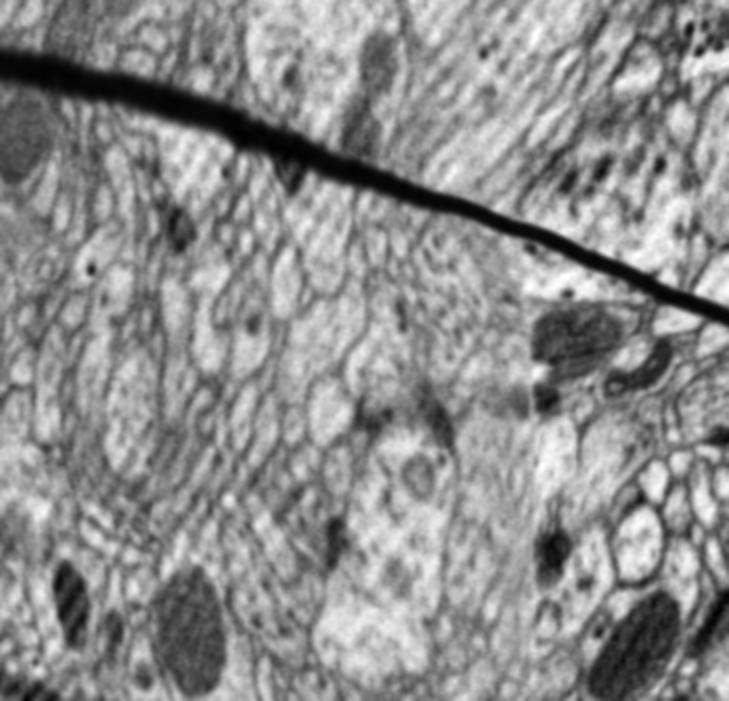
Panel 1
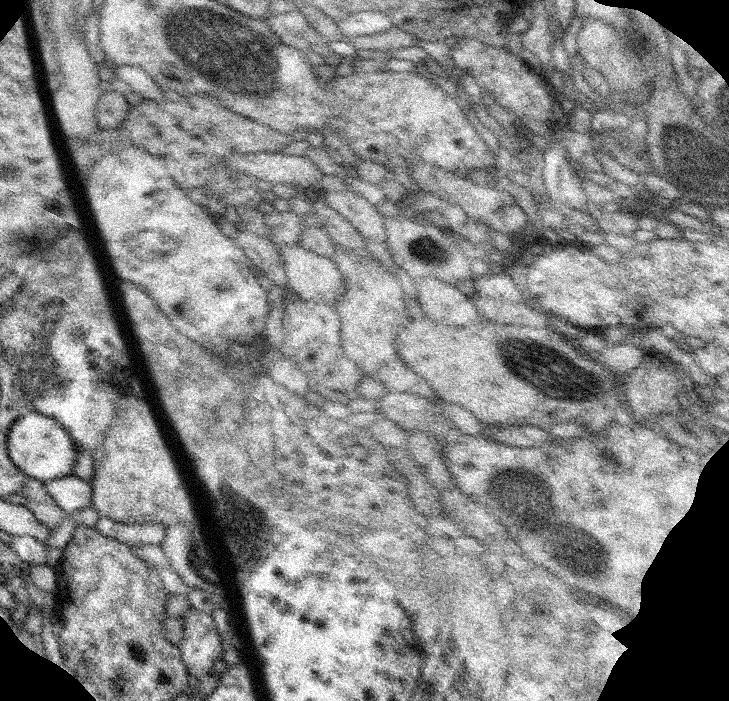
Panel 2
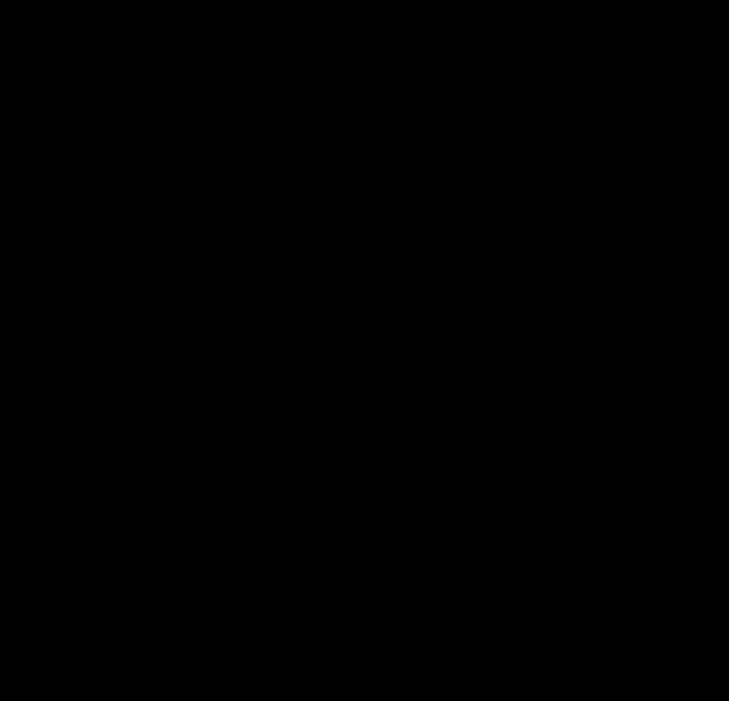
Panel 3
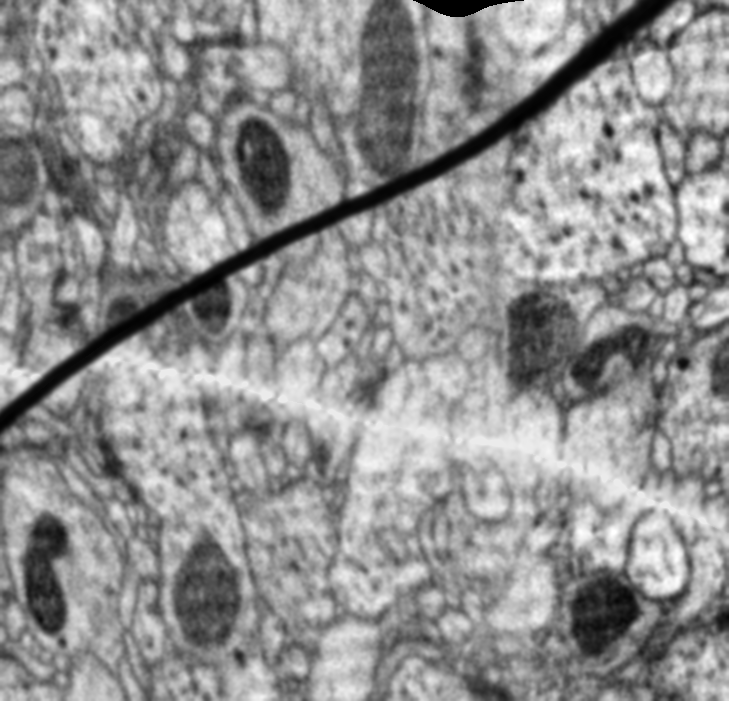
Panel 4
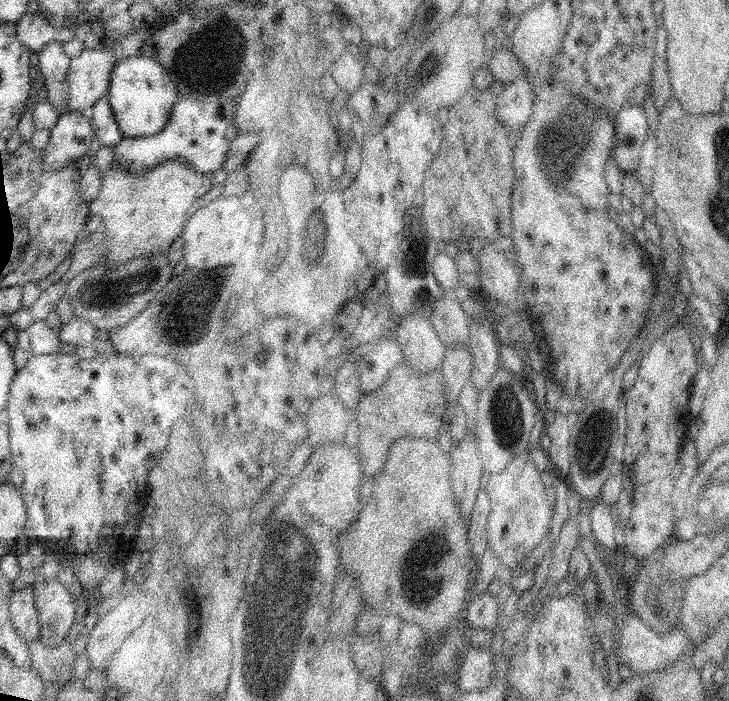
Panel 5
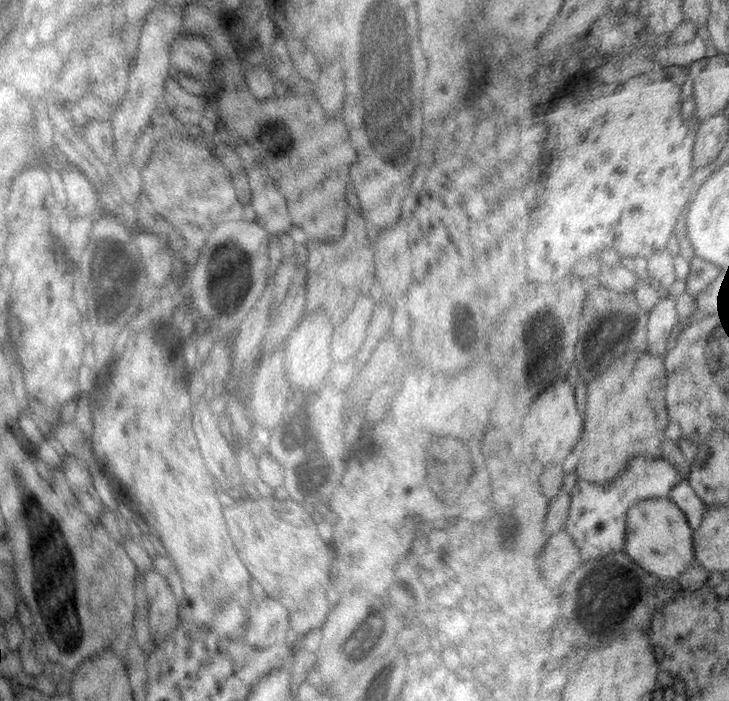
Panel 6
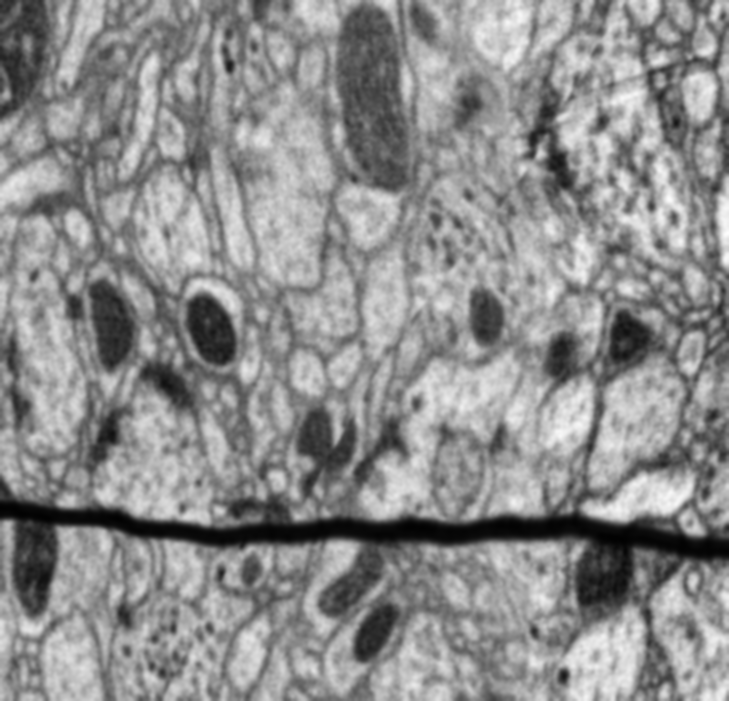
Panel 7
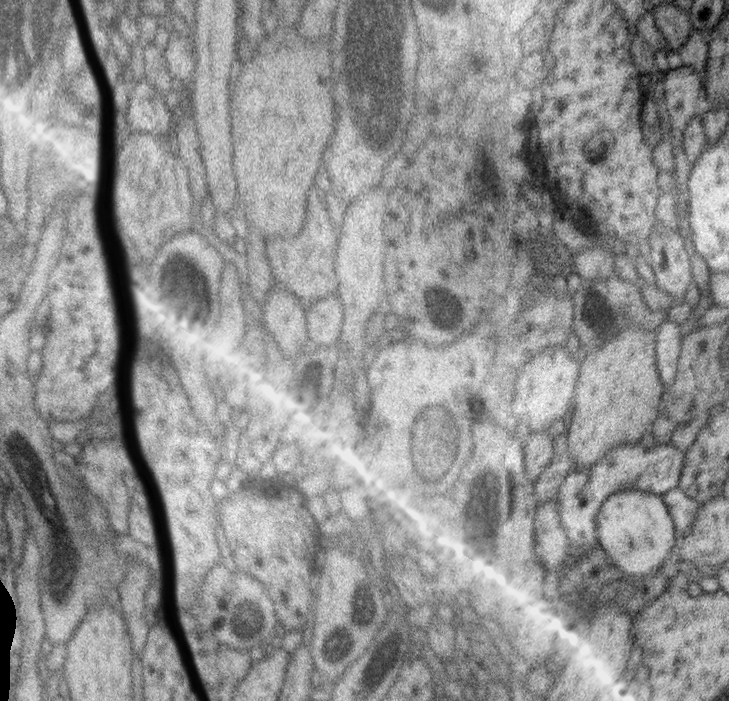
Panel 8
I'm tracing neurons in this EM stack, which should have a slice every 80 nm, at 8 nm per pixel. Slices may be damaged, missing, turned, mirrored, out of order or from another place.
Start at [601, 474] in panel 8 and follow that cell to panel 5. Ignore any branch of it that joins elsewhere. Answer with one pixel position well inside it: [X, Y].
[197, 133]

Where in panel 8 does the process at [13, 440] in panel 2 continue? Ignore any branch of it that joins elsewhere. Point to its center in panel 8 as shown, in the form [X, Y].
[636, 530]

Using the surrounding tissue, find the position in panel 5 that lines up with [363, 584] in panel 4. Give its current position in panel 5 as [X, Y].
[416, 125]

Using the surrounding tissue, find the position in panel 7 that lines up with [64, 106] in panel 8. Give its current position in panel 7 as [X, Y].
[50, 135]

